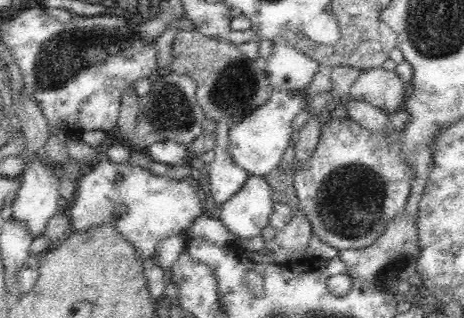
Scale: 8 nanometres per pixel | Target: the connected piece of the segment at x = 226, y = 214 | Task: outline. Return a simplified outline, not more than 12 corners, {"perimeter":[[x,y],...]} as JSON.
{"perimeter":[[249,176],[219,219],[240,241],[260,235],[274,204],[265,177]]}

